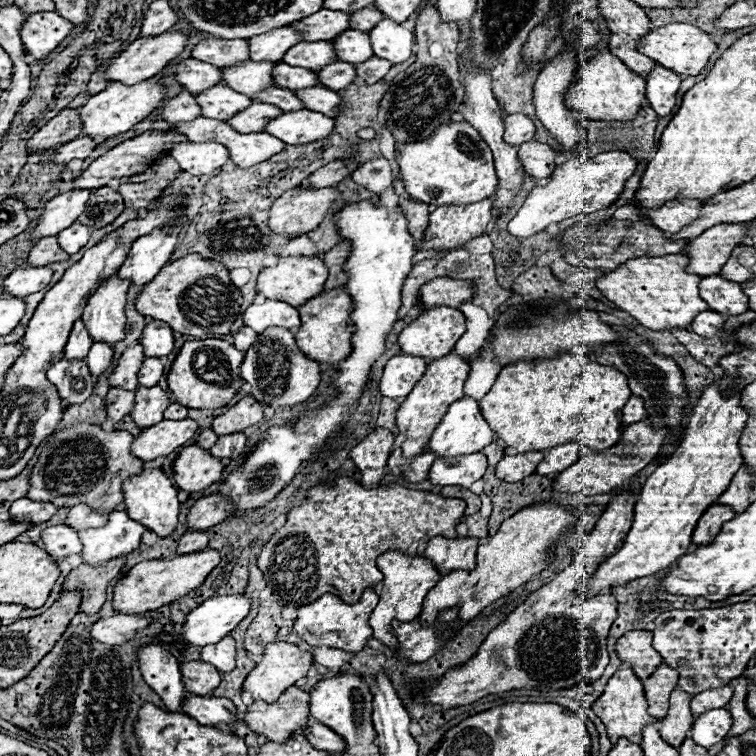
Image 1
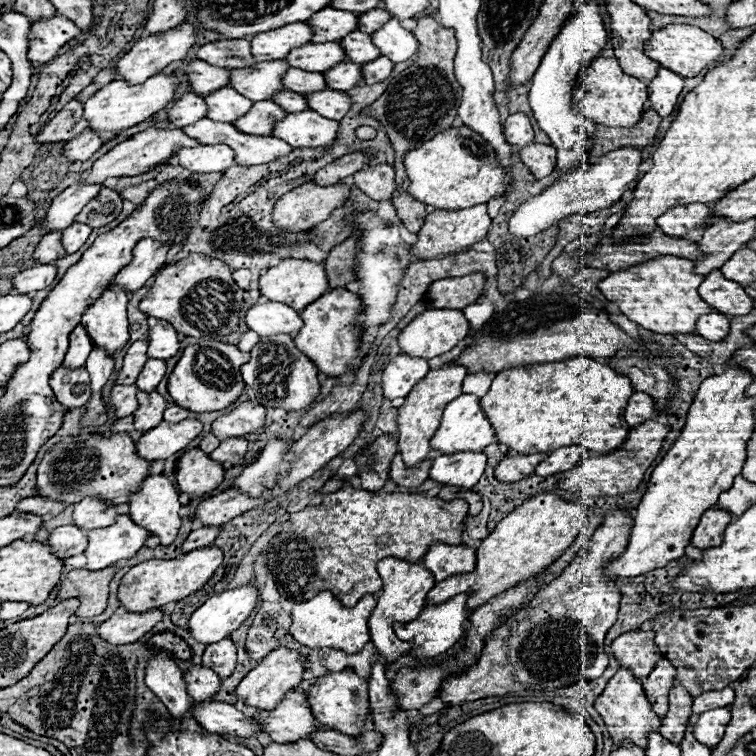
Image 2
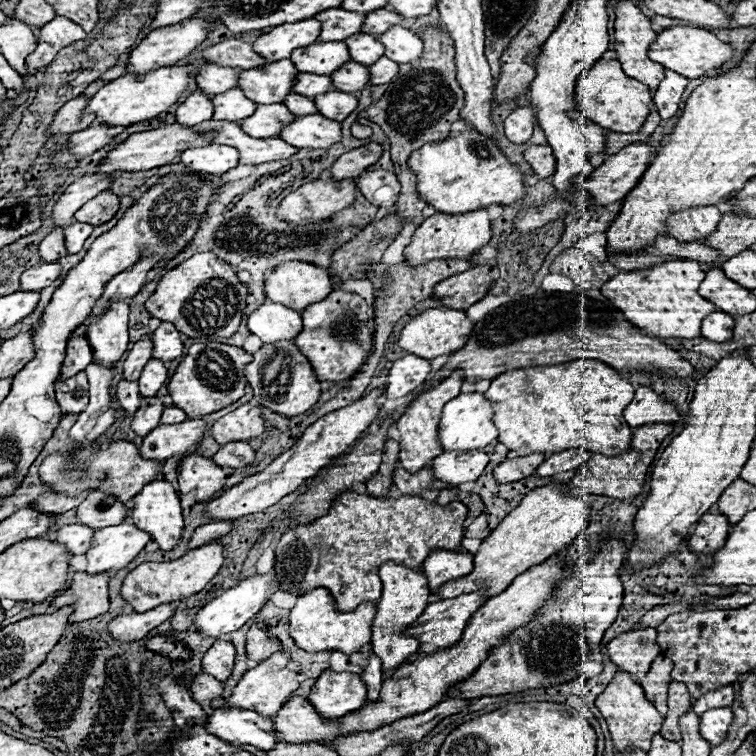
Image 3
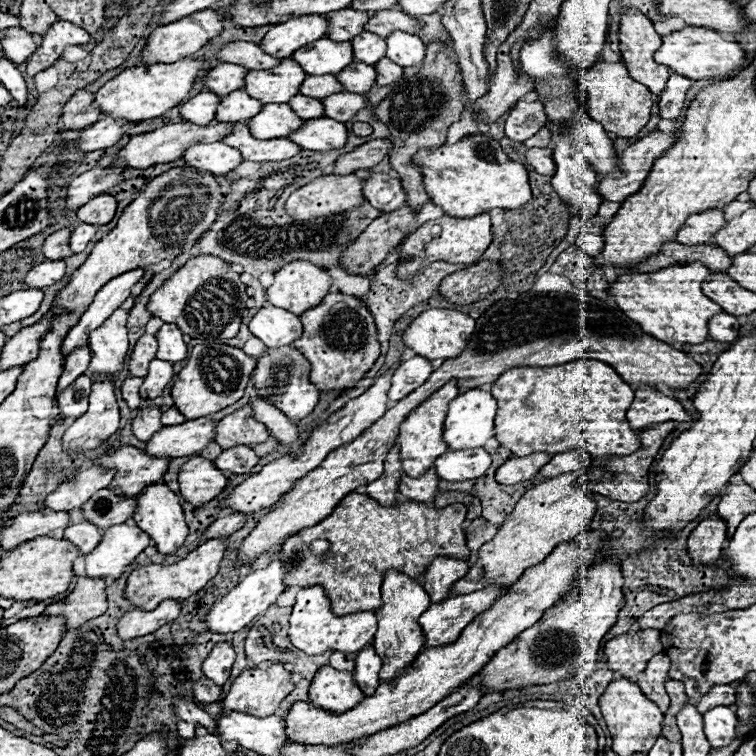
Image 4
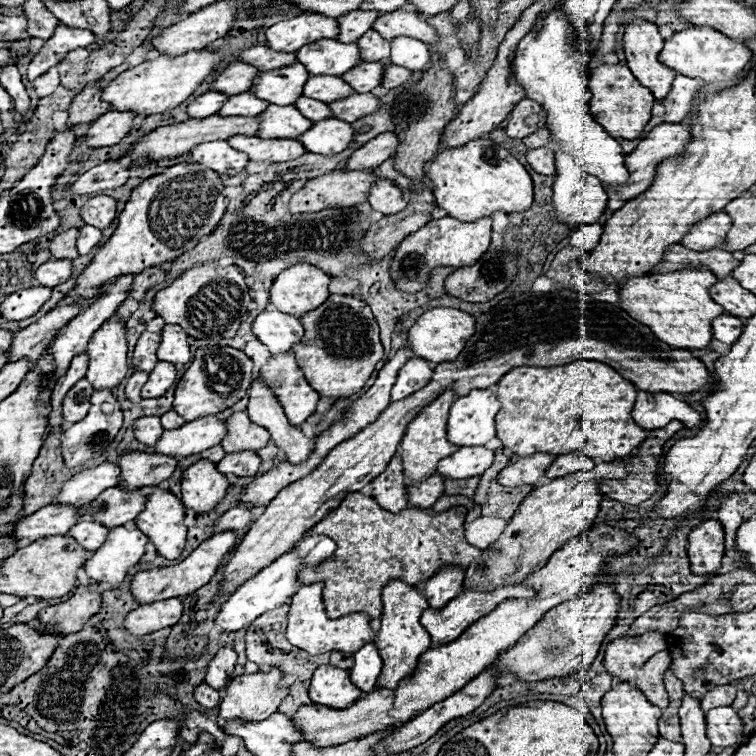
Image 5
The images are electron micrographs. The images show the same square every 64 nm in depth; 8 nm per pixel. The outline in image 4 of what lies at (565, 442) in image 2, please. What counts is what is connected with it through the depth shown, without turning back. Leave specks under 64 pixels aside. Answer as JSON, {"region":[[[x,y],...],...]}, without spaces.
{"region":[[[576,360],[560,366],[544,368],[512,368],[506,370],[494,384],[490,394],[498,402],[496,412],[496,438],[500,444],[514,452],[514,456],[526,456],[534,452],[568,452],[582,448],[590,456],[628,456],[638,450],[638,432],[626,422],[626,410],[634,400],[634,388],[626,384],[614,368],[600,360]]]}

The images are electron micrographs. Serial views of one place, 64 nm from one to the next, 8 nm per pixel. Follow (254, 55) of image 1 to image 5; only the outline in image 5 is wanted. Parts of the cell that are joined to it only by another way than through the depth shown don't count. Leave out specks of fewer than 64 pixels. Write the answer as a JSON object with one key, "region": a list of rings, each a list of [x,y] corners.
{"region":[[[308,12],[270,26],[266,30],[266,46],[274,52],[296,52],[310,42],[322,38],[336,38],[336,34],[336,18]]]}

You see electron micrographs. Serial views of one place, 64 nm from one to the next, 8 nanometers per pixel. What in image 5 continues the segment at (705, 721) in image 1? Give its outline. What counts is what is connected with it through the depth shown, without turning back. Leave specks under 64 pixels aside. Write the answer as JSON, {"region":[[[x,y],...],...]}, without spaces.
{"region":[[[718,706],[706,714],[706,734],[716,748],[728,748],[738,742],[742,730],[742,718],[732,706]]]}

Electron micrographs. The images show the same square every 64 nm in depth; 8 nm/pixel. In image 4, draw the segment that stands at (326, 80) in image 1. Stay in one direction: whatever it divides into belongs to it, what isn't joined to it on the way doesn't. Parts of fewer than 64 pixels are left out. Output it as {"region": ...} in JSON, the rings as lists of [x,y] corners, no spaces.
{"region":[[[354,62],[350,64],[350,68],[346,68],[346,72],[340,72],[336,80],[342,84],[346,92],[366,94],[376,84],[376,70],[370,64]]]}

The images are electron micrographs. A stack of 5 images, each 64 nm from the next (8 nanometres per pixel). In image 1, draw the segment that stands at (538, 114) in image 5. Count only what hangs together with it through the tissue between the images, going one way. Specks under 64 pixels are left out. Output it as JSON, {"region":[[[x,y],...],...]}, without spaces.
{"region":[[[508,114],[504,118],[504,140],[512,146],[520,146],[534,138],[534,122],[524,114]]]}

